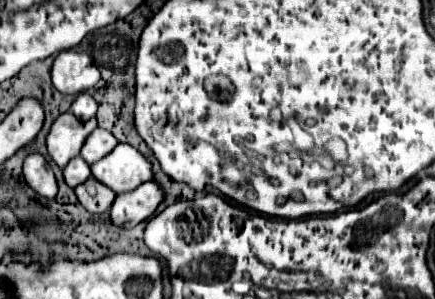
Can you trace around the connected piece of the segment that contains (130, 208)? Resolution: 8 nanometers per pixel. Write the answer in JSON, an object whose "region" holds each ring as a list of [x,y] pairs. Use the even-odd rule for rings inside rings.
{"region":[[[149,180],[137,190],[117,194],[111,206],[111,220],[115,226],[137,226],[145,222],[163,200],[165,190],[155,180]]]}

